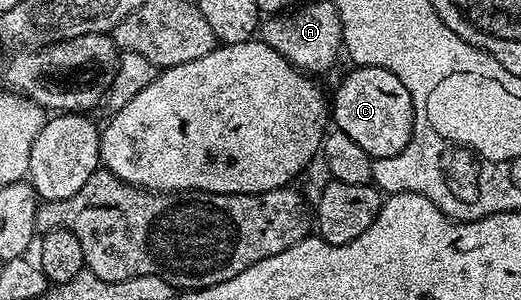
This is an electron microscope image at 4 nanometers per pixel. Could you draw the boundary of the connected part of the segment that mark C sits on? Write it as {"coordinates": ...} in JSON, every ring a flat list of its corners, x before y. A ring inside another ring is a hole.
{"coordinates":[[358,65,350,70,338,83,333,97,331,93,332,124,374,159,399,155,399,151,407,147,413,130,411,91,383,67]]}

